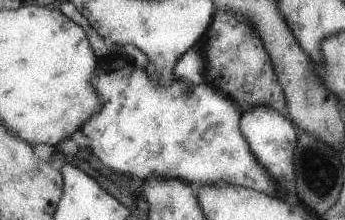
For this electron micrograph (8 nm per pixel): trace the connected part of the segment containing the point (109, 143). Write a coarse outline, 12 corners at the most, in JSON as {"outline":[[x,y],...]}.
{"outline":[[96,63],[79,130],[142,181],[236,184],[294,202],[224,92]]}

